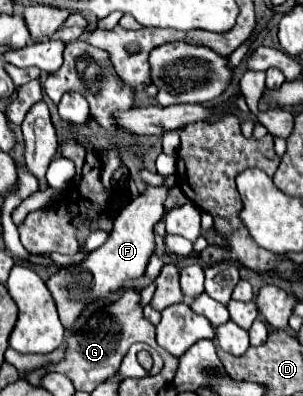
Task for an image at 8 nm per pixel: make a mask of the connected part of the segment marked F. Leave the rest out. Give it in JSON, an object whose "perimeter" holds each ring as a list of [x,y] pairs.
{"perimeter":[[[167,175],[165,185],[161,187],[147,185],[147,189],[139,197],[131,199],[127,207],[119,213],[109,239],[101,247],[91,251],[81,263],[63,265],[57,269],[57,273],[47,277],[47,289],[51,291],[55,299],[55,305],[65,329],[71,329],[77,323],[77,319],[81,317],[87,305],[91,305],[97,299],[119,293],[125,285],[129,285],[131,281],[139,279],[145,273],[149,257],[153,255],[153,249],[155,249],[153,225],[161,219],[161,213],[165,209],[163,207],[165,197],[175,185],[177,185],[175,175]]]}

